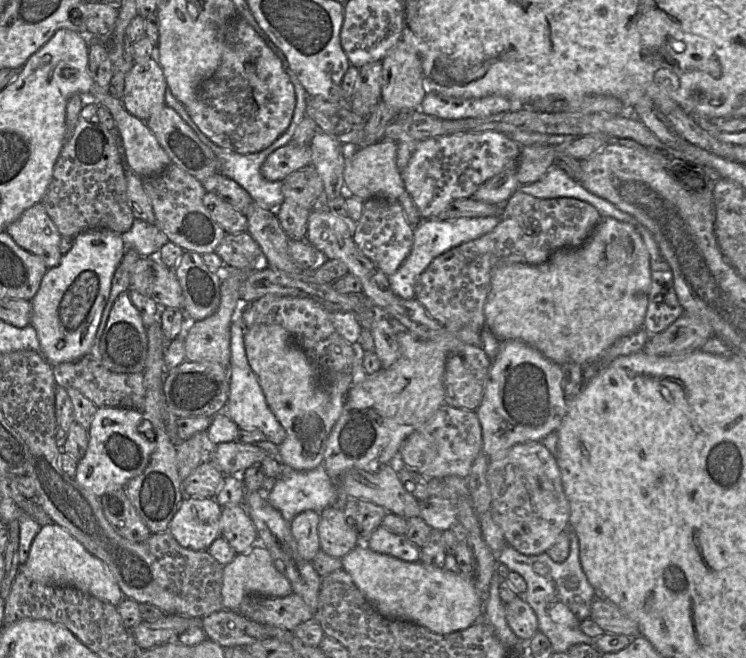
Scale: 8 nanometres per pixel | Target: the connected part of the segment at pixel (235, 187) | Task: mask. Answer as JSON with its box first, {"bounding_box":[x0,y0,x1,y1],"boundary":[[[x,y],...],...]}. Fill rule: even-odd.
{"bounding_box":[201,173,253,216],"boundary":[[[215,173],[205,178],[201,184],[206,191],[229,203],[245,216],[253,203],[252,197],[245,189],[221,173]]]}

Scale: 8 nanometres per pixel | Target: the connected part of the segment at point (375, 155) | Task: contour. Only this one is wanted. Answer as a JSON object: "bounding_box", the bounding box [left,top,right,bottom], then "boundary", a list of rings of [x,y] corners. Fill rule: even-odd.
{"bounding_box":[343,139,406,201],"boundary":[[[387,139],[366,147],[358,147],[353,152],[347,150],[343,178],[349,195],[363,201],[374,197],[398,201],[406,190],[402,174],[397,168],[396,158],[397,143]]]}

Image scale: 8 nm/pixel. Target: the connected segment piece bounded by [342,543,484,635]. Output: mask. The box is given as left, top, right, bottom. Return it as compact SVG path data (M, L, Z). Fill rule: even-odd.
M359 543L342 558L343 569L352 577L355 585L382 616L409 621L430 631L446 635L465 630L484 616L484 601L477 591L474 578L462 573L424 564L420 561L406 562L390 555L380 554Z

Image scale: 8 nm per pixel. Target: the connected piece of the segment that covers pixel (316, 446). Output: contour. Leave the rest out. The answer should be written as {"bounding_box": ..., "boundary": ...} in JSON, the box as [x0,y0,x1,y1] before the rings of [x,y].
{"bounding_box":[244,324,352,471],"boundary":[[[258,324],[245,329],[244,348],[266,402],[285,430],[285,439],[279,445],[281,464],[296,471],[310,471],[323,465],[328,437],[352,386],[351,372],[338,374],[331,384],[322,386],[318,367],[291,341],[288,331],[276,324]]]}

